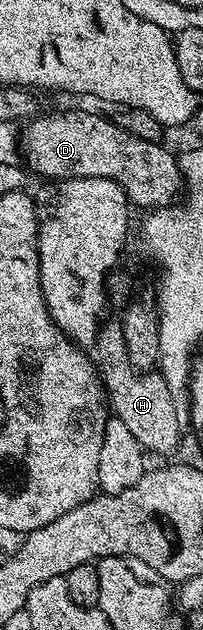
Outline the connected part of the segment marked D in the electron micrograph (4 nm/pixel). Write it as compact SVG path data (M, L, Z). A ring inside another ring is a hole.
M54 112L51 116L39 115L25 125L20 136L20 152L25 167L47 181L71 180L72 178L108 178L125 190L135 209L153 210L169 208L179 199L184 188L182 171L178 168L178 156L165 148L165 143L145 141L124 130L113 119L105 120L94 112Z

